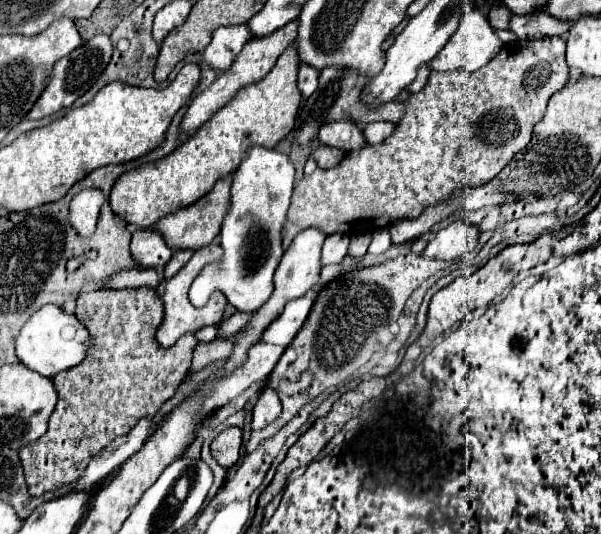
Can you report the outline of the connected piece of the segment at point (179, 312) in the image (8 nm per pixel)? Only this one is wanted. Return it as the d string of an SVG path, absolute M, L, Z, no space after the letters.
M211 243L211 245L207 245L207 247L201 247L199 251L193 253L193 257L189 259L189 263L187 263L175 277L171 277L171 279L167 279L167 281L161 281L161 285L157 287L157 295L159 295L159 297L163 299L163 303L165 303L165 319L163 319L163 323L161 323L159 331L157 331L157 341L159 341L161 347L171 347L181 335L185 335L185 333L189 333L189 331L197 331L197 329L201 329L201 327L205 327L205 325L217 325L217 323L221 321L223 311L225 311L225 305L227 305L227 299L225 299L223 293L213 293L211 299L207 301L207 305L205 305L203 309L193 307L193 305L189 303L189 299L187 299L189 287L191 287L193 279L199 275L201 267L207 265L207 263L211 263L213 259L219 259L221 253L223 253L223 249L221 249L217 243Z

